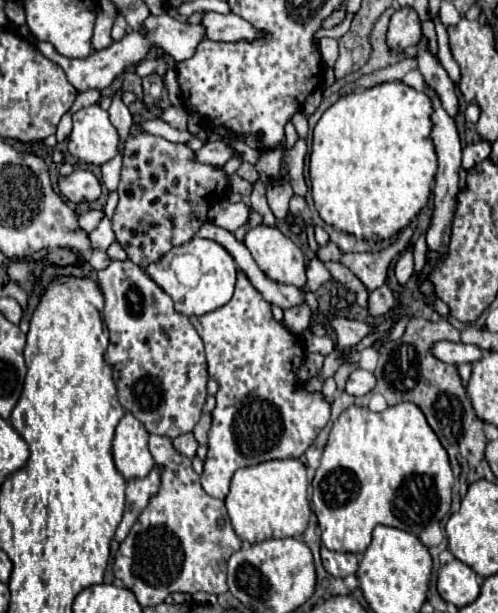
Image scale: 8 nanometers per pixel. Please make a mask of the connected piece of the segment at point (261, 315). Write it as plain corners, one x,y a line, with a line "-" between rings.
238,270
232,300
214,312
194,318
192,324
206,348
208,378
218,382
216,408
212,410
212,426
208,430
208,454
200,482
212,498
224,500
230,480
240,466
262,462
262,454
266,462
276,458
300,458
300,454
314,442
318,432
328,424
330,402
322,396
322,392
312,394
298,384
296,372
300,370
306,356
304,344
300,336
284,330
274,320
270,304
264,302
262,294
252,286
252,282
244,278
244,272

